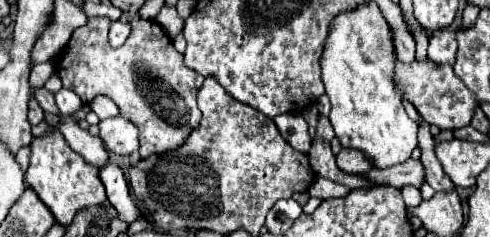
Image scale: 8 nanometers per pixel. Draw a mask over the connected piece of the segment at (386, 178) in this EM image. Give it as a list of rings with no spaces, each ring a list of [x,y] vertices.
[[[408,158],[406,162],[390,168],[372,168],[366,174],[366,182],[370,184],[388,184],[394,188],[402,188],[406,184],[418,186],[424,182],[424,166],[420,160]]]

